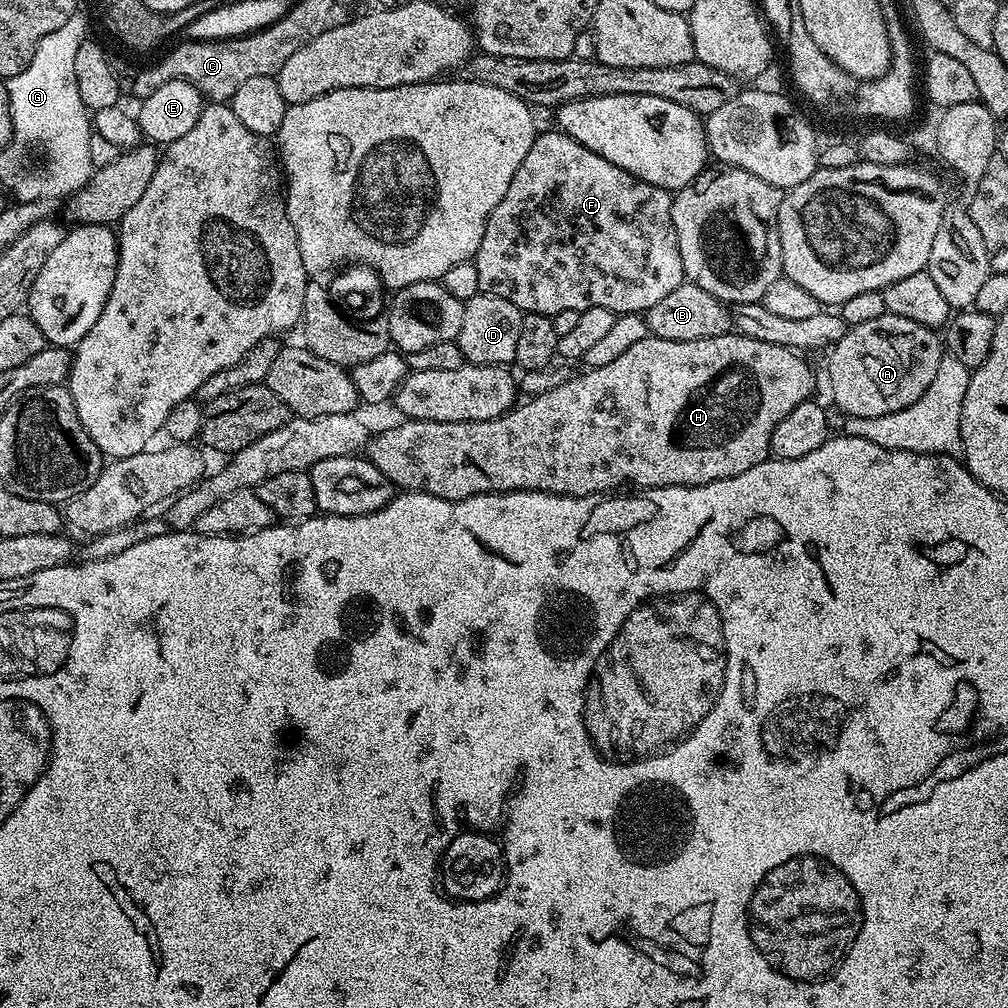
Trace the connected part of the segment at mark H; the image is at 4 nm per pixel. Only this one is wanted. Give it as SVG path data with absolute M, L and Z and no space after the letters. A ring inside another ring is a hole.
M735 331L725 336L702 338L690 342L670 342L649 334L642 342L630 346L614 362L606 366L589 368L581 371L581 376L570 376L558 386L542 394L517 403L508 412L493 420L478 422L430 422L429 420L401 419L401 424L388 428L371 437L366 445L367 459L372 461L382 474L397 489L409 492L429 492L443 500L465 500L483 492L549 492L559 496L599 496L611 493L619 484L633 484L633 489L661 488L662 486L702 486L706 482L718 482L722 478L734 478L734 474L743 474L750 466L769 459L772 447L770 438L774 426L794 410L812 393L812 372L803 355L793 352L786 346L774 346L774 342L758 342L758 338L741 336Z

